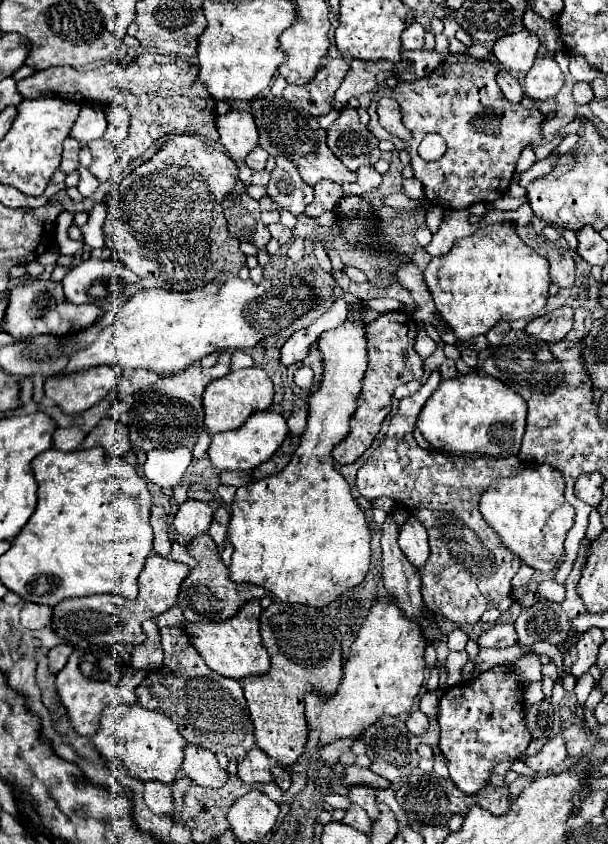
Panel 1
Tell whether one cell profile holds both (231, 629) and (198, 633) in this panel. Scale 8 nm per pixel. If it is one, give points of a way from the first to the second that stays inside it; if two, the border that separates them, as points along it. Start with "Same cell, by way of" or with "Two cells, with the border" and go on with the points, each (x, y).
Same cell, by way of (214, 630)

